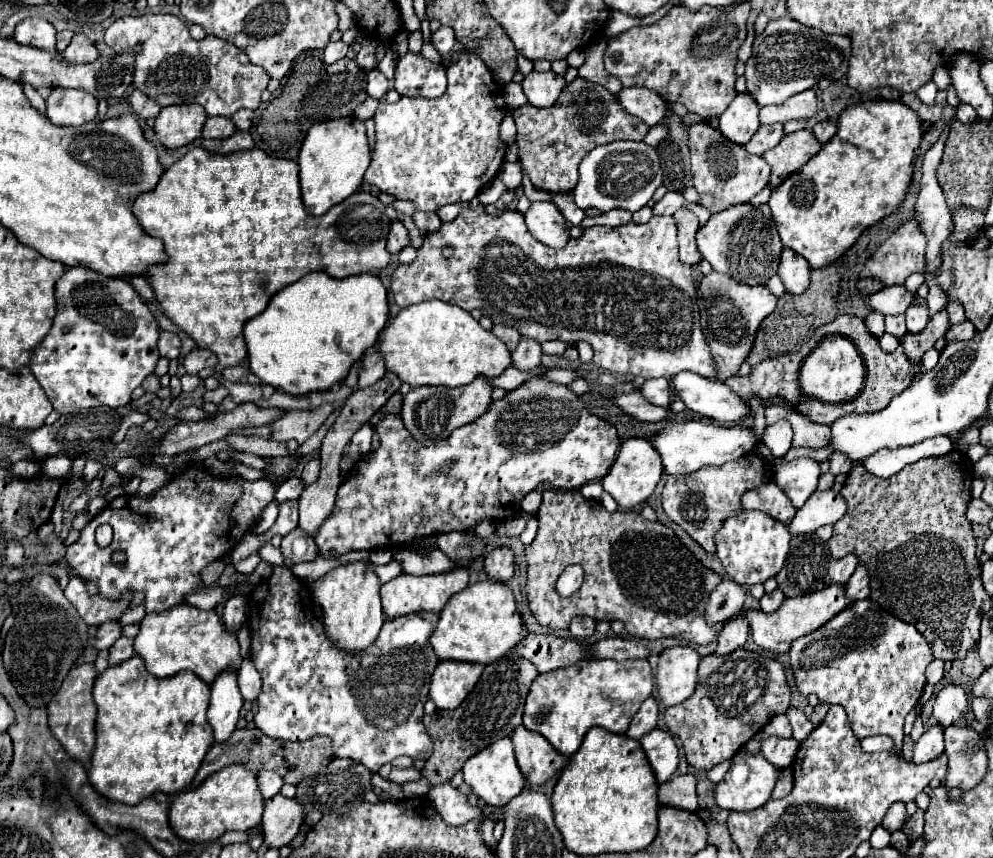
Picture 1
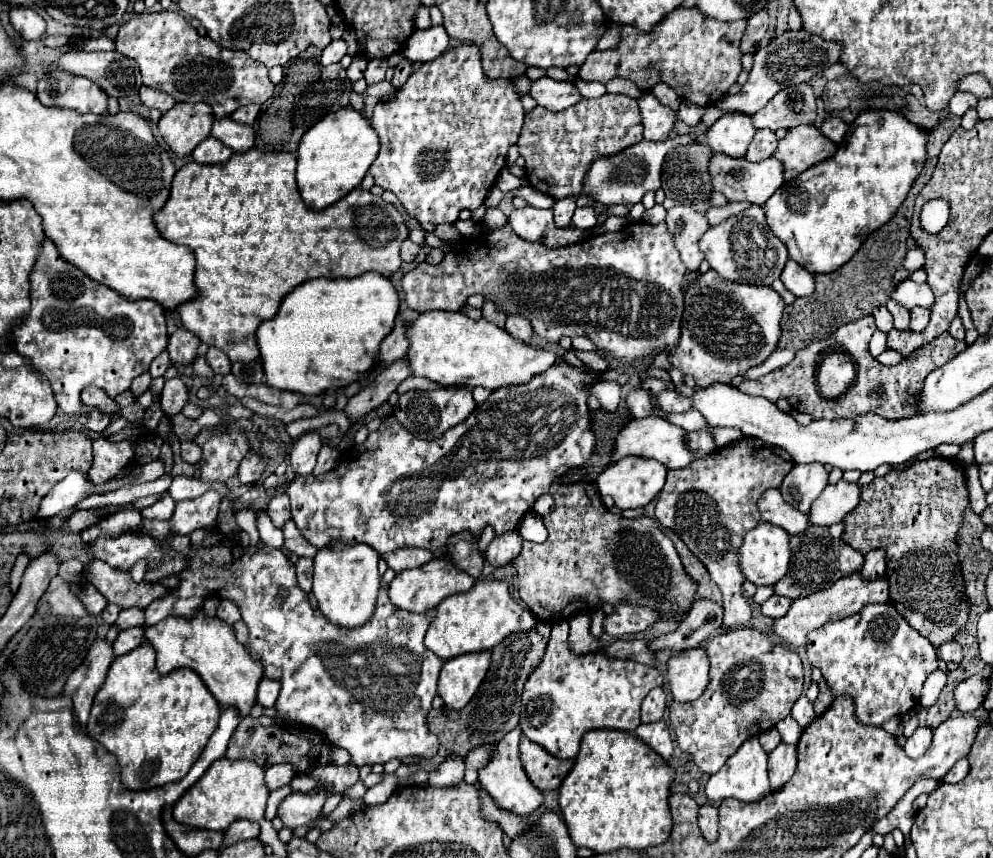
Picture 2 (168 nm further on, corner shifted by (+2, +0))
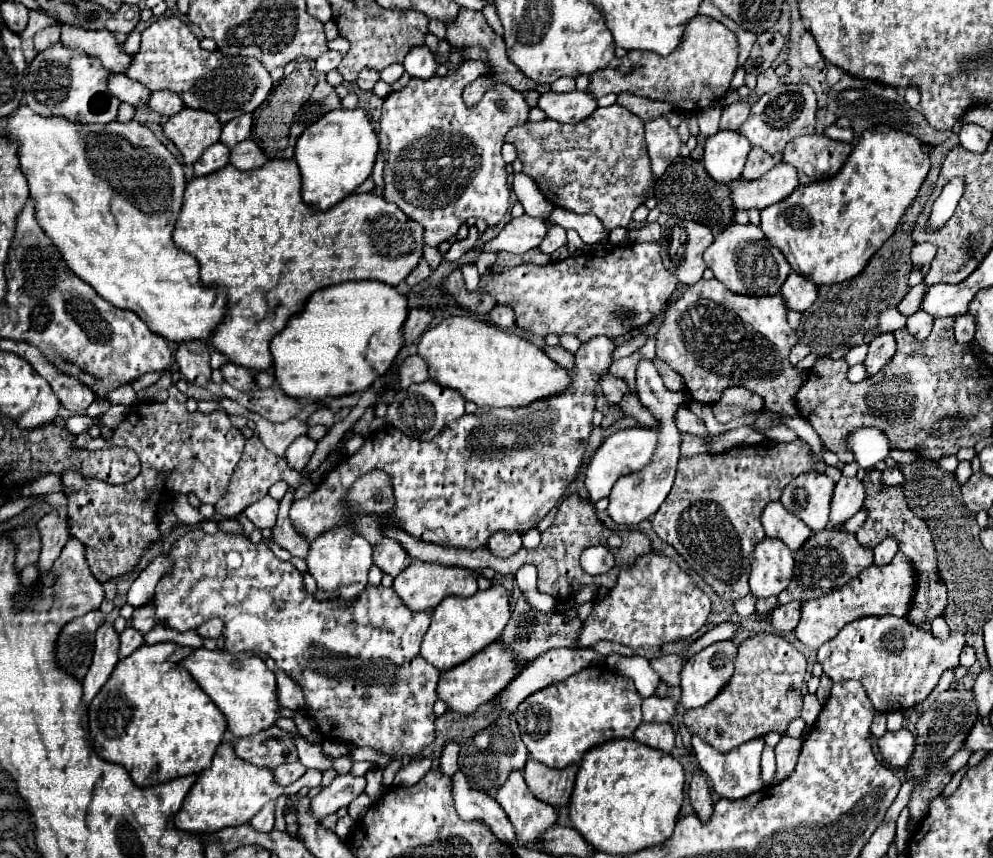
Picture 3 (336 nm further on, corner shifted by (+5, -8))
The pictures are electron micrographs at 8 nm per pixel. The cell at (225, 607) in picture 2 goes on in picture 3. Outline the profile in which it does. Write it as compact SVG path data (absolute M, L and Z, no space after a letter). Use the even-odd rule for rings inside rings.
M209 619L209 621L205 621L203 625L199 625L197 633L199 633L201 637L213 637L213 639L217 639L217 637L223 635L223 621L219 621L219 619Z

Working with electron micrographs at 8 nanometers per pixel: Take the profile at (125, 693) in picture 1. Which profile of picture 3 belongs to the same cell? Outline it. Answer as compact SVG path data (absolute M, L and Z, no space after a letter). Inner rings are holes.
M175 643L141 645L115 665L109 681L89 703L89 735L95 753L109 763L123 765L137 787L153 787L177 777L201 773L211 765L215 749L227 729L227 721L217 705L203 693L195 679L177 665L191 653L189 649L191 647Z

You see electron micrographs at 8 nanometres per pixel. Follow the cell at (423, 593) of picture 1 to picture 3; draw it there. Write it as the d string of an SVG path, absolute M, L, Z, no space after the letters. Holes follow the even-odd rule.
M413 559L411 565L407 565L395 577L393 589L403 599L403 603L417 613L435 609L445 597L471 597L477 591L477 577L473 575L473 571L461 567L445 567L439 563L423 563L419 559Z

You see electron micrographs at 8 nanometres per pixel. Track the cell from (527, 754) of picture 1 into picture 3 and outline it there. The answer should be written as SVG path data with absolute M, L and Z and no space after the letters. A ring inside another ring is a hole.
M527 759L523 775L535 797L543 799L549 805L561 807L569 803L577 769L577 765L569 765L565 769L551 769L535 759Z

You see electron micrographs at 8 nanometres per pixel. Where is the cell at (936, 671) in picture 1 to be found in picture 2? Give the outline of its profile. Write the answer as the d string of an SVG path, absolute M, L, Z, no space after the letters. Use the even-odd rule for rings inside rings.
M946 641L944 645L940 645L940 657L944 661L954 661L954 663L960 663L962 657L964 657L964 651L960 647L958 641Z

